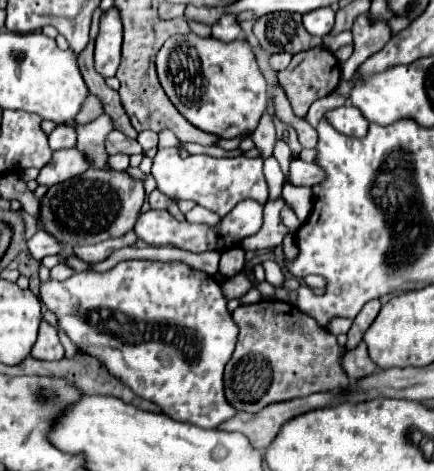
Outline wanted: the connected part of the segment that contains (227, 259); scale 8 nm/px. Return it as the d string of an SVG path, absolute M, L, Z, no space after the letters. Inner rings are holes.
M229 248L225 250L225 254L221 254L219 274L233 276L243 270L243 264L245 264L245 252L241 248Z

